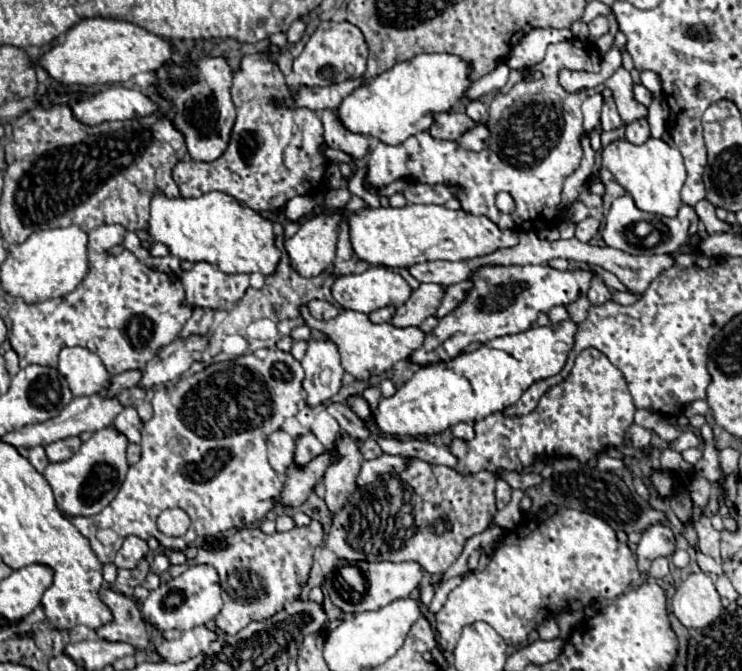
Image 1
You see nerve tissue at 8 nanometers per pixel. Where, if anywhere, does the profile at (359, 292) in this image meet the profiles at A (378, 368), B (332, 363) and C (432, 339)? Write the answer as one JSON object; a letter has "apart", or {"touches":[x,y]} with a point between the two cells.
{"A":{"touches":[355,310]},"B":"apart","C":"apart"}

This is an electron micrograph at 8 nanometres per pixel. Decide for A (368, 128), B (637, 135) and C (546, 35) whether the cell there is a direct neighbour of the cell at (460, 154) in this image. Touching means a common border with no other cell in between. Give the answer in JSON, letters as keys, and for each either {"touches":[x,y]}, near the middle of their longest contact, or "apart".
{"A":{"touches":[404,140]},"B":{"touches":[635,120]},"C":{"touches":[543,59]}}

